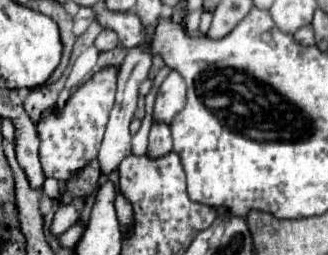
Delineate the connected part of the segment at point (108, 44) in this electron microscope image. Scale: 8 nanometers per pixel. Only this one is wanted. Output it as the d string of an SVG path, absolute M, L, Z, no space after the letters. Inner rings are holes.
M104 28L104 30L98 34L96 42L94 42L94 46L96 46L100 52L102 52L102 50L114 50L116 44L118 44L118 36L116 36L116 32L110 30L110 28Z

